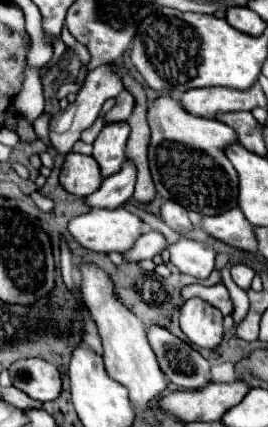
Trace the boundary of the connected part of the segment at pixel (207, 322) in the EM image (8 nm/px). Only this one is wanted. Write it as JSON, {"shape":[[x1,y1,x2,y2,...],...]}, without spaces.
{"shape":[[190,298,180,308,180,328,188,340,202,348,216,348,222,340,222,316,200,298]]}

